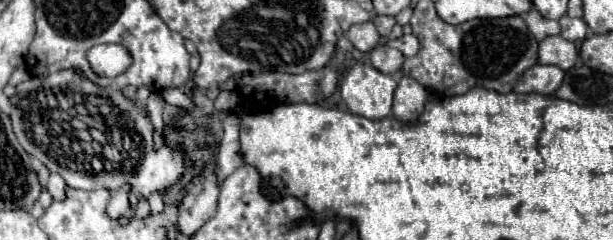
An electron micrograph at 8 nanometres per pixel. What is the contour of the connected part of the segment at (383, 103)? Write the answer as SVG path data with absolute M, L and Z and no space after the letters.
M355 63L341 79L341 99L349 111L367 119L383 119L391 115L393 91L397 81L377 71L371 63Z

